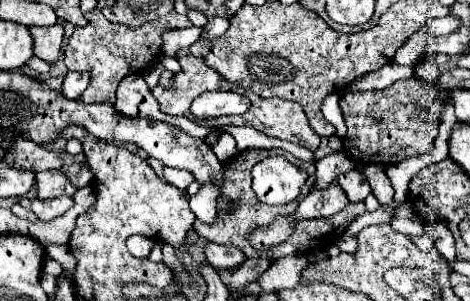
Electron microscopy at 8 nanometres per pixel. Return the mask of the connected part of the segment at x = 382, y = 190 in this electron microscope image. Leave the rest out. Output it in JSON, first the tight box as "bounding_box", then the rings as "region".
{"bounding_box":[362,164,394,204],"region":[[[368,164],[362,172],[364,172],[366,180],[370,182],[370,186],[372,186],[372,194],[378,198],[378,202],[380,202],[380,204],[388,204],[388,202],[392,202],[394,188],[392,188],[392,184],[390,184],[388,176],[384,174],[382,166]]]}

